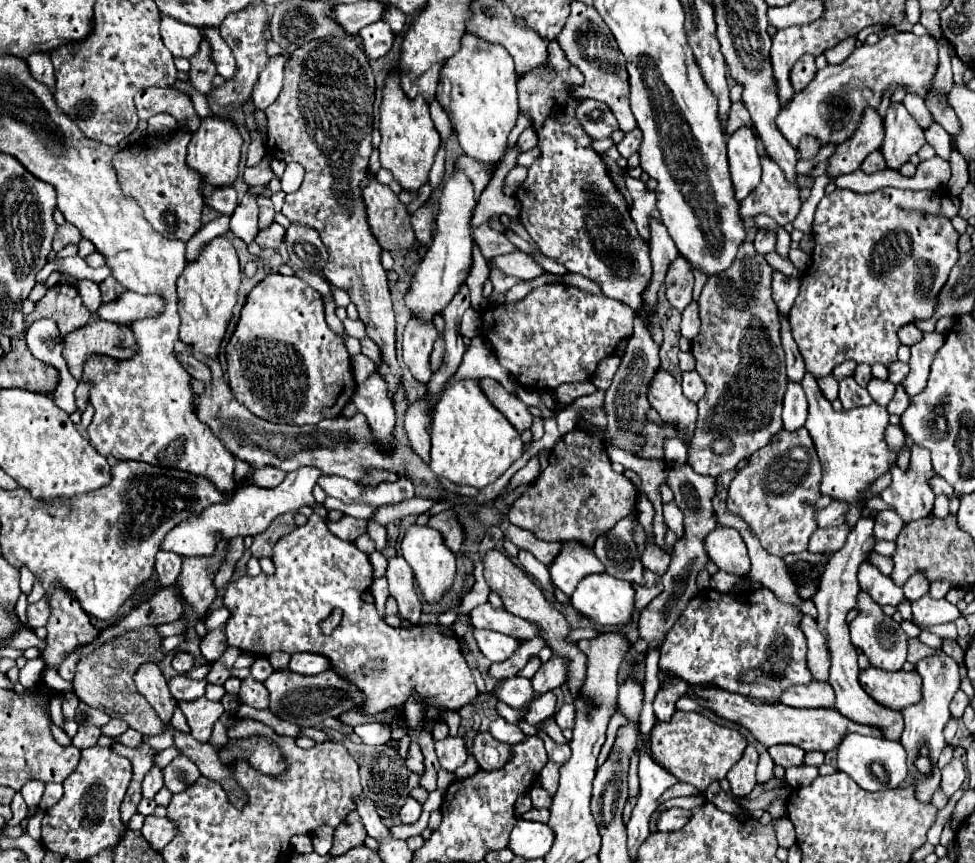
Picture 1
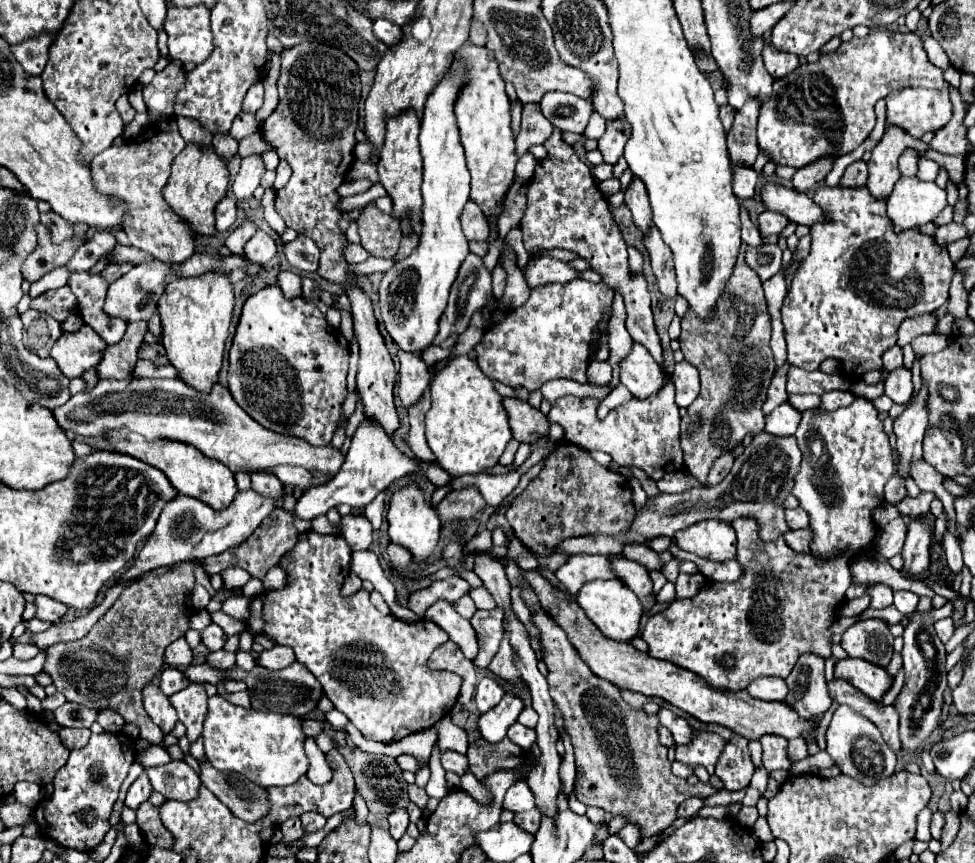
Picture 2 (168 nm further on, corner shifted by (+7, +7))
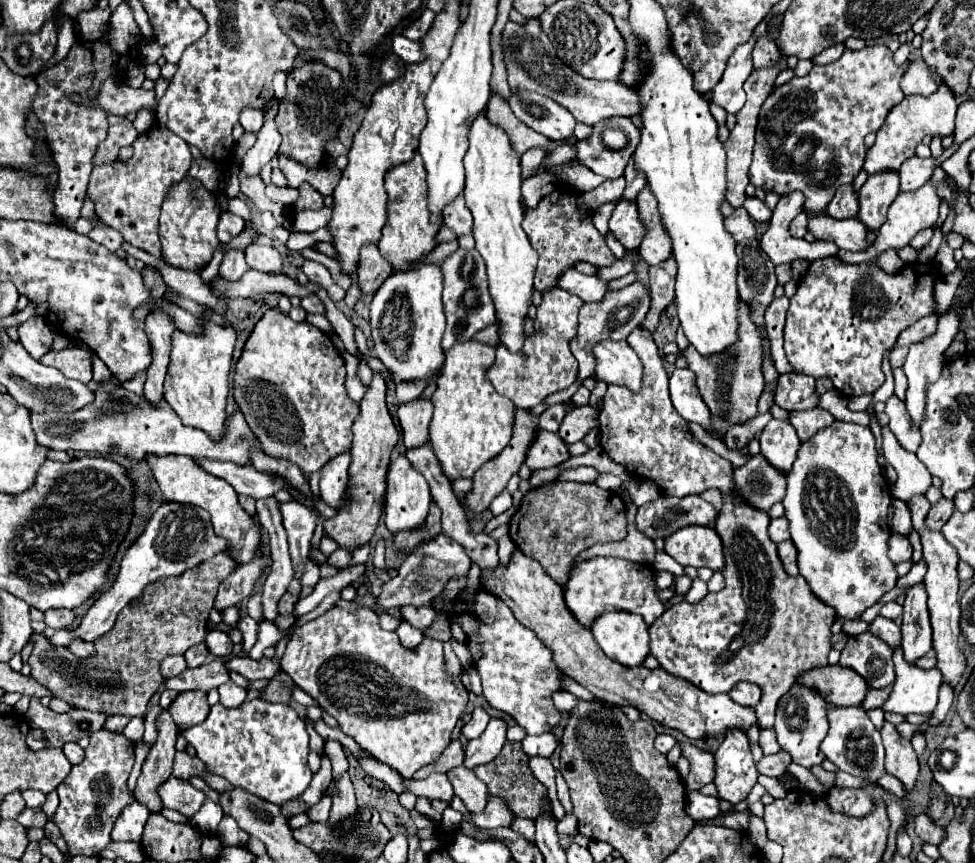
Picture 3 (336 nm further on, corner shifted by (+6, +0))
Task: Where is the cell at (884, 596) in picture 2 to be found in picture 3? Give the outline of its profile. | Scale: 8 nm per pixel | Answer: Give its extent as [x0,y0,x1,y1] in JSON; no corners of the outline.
[867,617,901,649]

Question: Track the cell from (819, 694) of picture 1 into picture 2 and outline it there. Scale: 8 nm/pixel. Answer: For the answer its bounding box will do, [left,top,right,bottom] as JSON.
[748,676,788,700]

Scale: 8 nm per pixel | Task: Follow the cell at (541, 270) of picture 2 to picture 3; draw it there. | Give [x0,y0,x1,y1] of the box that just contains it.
[557,269,609,303]

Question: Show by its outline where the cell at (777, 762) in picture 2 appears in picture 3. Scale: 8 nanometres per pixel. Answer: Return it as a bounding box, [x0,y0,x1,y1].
[759,729,779,755]

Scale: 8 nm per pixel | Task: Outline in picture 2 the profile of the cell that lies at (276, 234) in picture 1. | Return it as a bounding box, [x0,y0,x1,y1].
[244,230,276,264]

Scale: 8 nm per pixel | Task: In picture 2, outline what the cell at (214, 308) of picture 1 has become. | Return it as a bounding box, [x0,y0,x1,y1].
[158,272,234,390]

